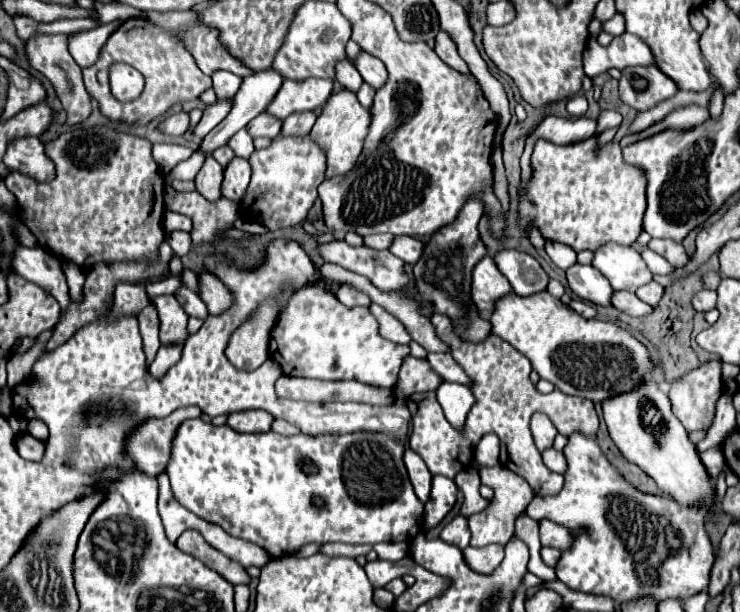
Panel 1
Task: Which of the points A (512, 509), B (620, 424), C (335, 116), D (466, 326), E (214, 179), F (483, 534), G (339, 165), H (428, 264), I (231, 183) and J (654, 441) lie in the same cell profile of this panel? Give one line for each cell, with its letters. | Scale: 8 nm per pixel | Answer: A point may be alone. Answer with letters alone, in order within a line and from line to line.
A F
B J
C G
D H
E
I

